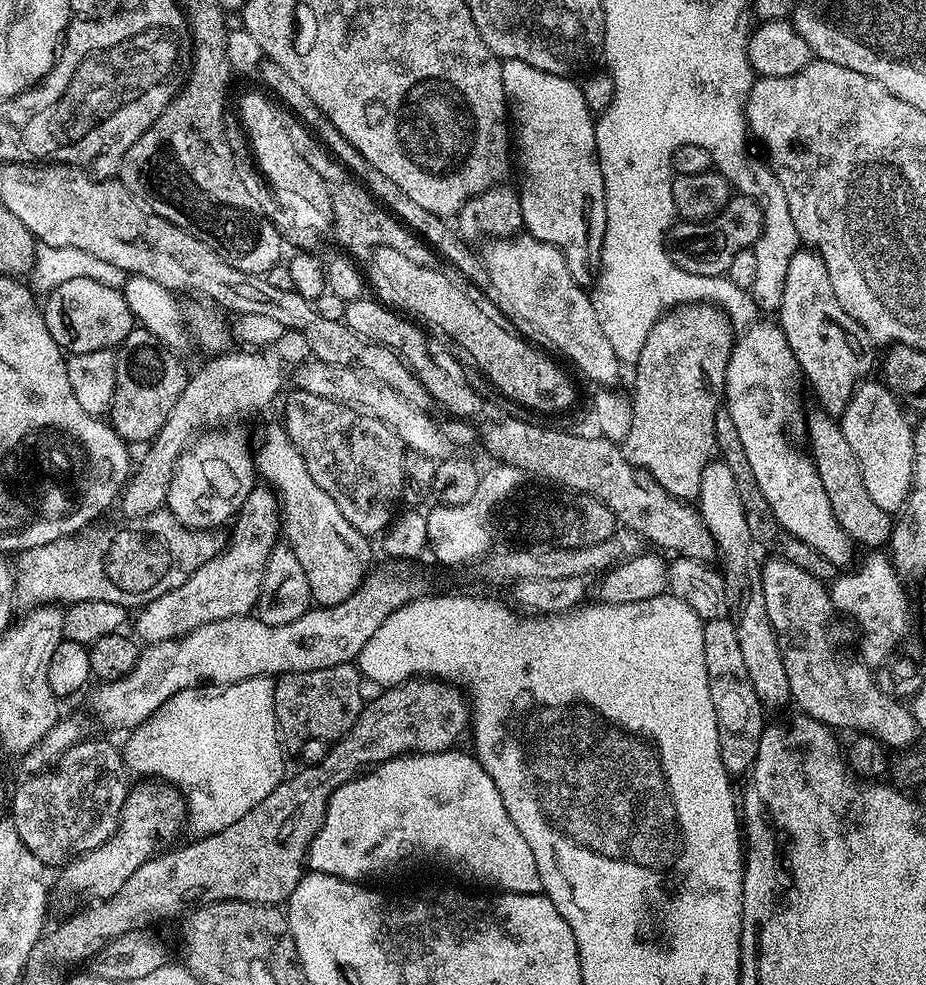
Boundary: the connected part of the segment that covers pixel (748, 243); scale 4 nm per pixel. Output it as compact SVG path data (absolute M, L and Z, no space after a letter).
M736 194L714 218L673 223L666 237L666 251L668 257L682 270L699 276L720 278L727 273L731 260L742 250L759 245L763 225L764 219L758 202Z

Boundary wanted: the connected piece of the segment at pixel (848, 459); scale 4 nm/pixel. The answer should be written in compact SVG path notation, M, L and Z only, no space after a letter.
M815 411L806 416L807 451L818 470L818 478L822 478L822 486L826 490L826 498L830 498L834 518L838 518L840 528L846 530L857 545L865 544L868 550L883 549L892 538L893 517L870 499L866 482L862 482L862 470L858 470L858 458L854 458L854 450L850 450L850 442L846 442L839 423L827 412Z

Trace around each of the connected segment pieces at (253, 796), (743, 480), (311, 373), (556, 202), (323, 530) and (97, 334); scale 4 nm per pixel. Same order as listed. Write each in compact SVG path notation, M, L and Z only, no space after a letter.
M255 676L249 680L243 680L237 684L229 684L222 689L222 696L220 700L216 701L213 705L213 711L210 718L199 717L198 724L187 725L186 732L181 741L176 742L160 742L160 734L158 738L142 738L142 740L126 740L124 744L124 759L127 771L135 774L138 778L157 778L161 781L170 783L175 787L179 787L180 793L184 796L184 802L186 807L186 820L196 834L207 834L211 832L218 832L223 830L224 827L230 826L231 823L238 821L242 818L247 811L251 808L258 806L260 802L275 787L278 787L280 782L285 779L286 771L284 772L284 764L280 761L280 740L282 741L281 733L276 727L276 711L274 710L274 690L276 689L276 680L270 676Z
M726 410L718 412L714 422L714 434L719 455L728 463L730 470L734 470L734 482L738 482L738 498L742 498L742 514L746 514L746 526L750 526L753 541L759 547L761 544L762 547L769 548L773 557L793 563L818 580L831 581L837 575L838 569L826 557L818 554L814 546L806 546L802 538L794 538L794 534L786 531L774 518L770 502L766 502L762 490L758 490L758 482L754 478L754 470L750 470L750 462L746 462L746 450L742 450L742 438L738 438L738 426L734 426L734 418L730 418Z
M308 359L298 365L290 380L292 384L296 383L293 385L299 391L321 396L335 404L349 404L352 408L386 422L386 426L390 426L390 430L398 434L407 450L417 451L418 454L426 455L437 462L447 460L453 455L454 449L450 442L446 442L446 438L442 438L439 423L435 419L432 421L425 409L415 408L413 404L406 402L406 398L402 398L402 394L390 390L390 386L372 379L371 376L365 376L357 368Z
M506 60L500 65L504 98L514 129L514 160L520 163L520 205L523 231L562 253L570 274L581 286L595 281L600 271L600 251L606 234L606 194L600 160L596 157L596 120L575 79L546 73L526 62Z
M276 422L265 430L254 463L259 479L271 485L279 499L282 536L302 565L313 601L329 608L353 596L373 567L373 541L350 526L334 498L310 478L310 470L306 470L306 462L302 462L302 454L290 442L283 423Z
M70 278L47 293L42 311L50 338L68 354L90 354L90 350L113 350L132 333L134 317L123 291L94 278Z

